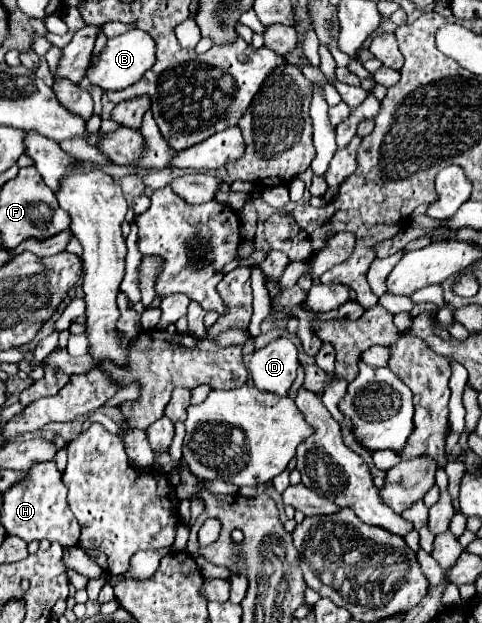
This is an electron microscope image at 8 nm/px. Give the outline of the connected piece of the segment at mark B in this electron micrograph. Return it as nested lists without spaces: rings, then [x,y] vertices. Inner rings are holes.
[[[129,29],[127,33],[107,41],[105,49],[97,57],[97,61],[89,65],[85,75],[89,83],[99,87],[101,91],[121,91],[137,83],[145,75],[145,71],[149,71],[153,65],[155,65],[155,41],[141,29]]]

